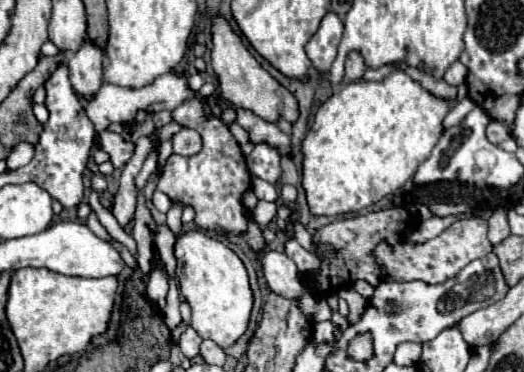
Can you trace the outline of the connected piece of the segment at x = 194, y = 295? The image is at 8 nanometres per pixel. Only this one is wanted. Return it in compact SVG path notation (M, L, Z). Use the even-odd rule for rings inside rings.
M191 230L177 238L175 258L175 276L179 280L181 296L191 306L191 326L195 332L201 338L213 340L221 348L235 344L247 330L249 314L253 308L249 276L239 256L217 238L211 238L199 230Z

